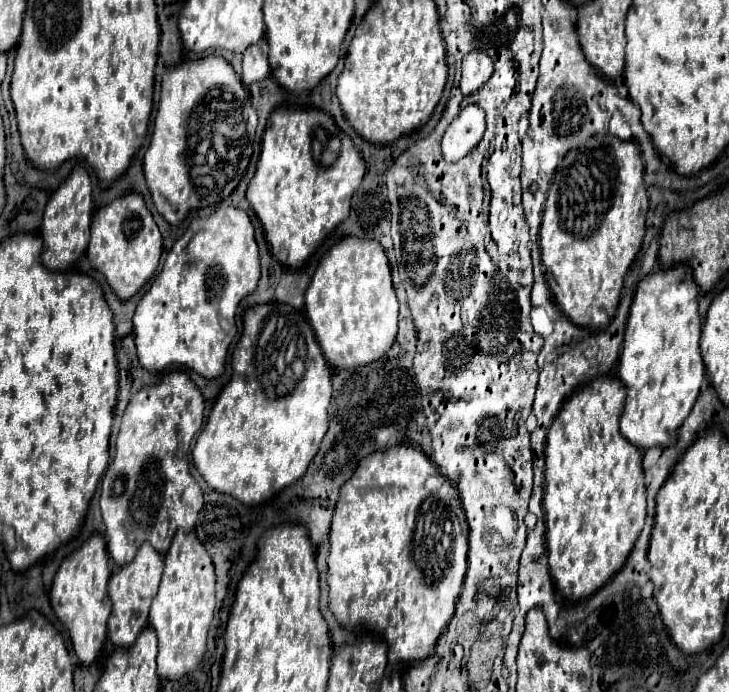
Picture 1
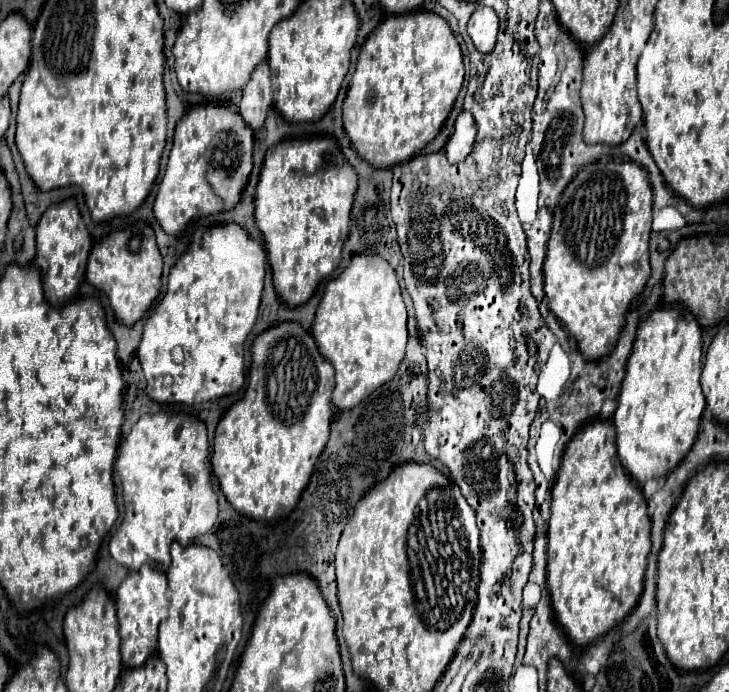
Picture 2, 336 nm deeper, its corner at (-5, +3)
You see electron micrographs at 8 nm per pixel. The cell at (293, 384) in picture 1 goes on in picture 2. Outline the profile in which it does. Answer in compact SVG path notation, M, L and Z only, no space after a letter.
M280 322L268 330L264 330L262 334L256 336L254 344L252 344L252 364L250 364L250 370L248 370L248 388L246 388L246 394L242 400L234 402L228 412L224 414L224 418L218 422L216 426L216 434L214 434L214 446L212 446L212 456L210 456L210 466L212 466L212 472L214 476L218 478L220 482L220 488L226 496L226 500L234 506L234 510L238 510L240 514L252 518L252 520L272 520L272 518L282 518L282 516L288 516L298 500L300 500L300 494L302 490L306 488L310 476L312 476L312 470L314 470L314 464L318 460L318 456L322 454L326 442L328 442L328 432L330 432L330 420L332 420L332 390L334 390L334 366L320 354L312 334L308 330L302 328L300 322Z

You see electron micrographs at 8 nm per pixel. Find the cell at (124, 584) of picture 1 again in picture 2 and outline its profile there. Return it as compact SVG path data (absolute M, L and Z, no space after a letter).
M146 564L138 572L128 572L116 592L116 612L120 622L120 638L122 638L122 662L126 668L134 668L156 650L158 642L158 624L166 618L170 604L170 590L166 574L154 570Z

